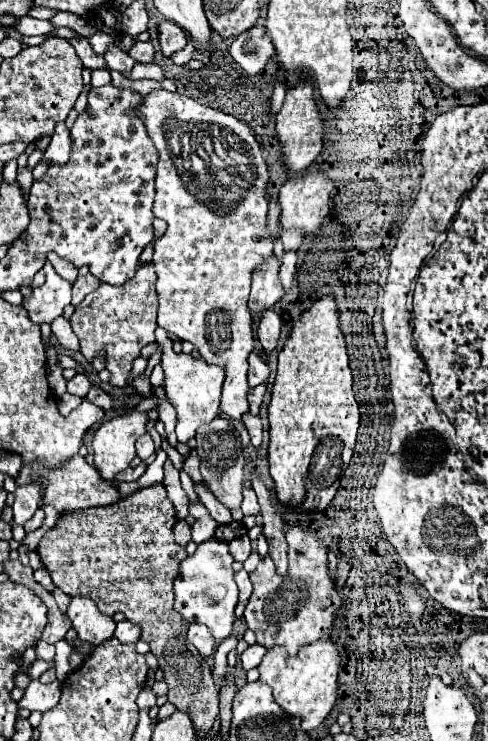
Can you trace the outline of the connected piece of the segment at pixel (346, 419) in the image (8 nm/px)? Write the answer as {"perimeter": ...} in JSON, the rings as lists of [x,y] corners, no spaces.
{"perimeter":[[[332,296],[316,300],[310,310],[302,312],[280,350],[268,420],[268,464],[280,504],[308,514],[324,512],[350,462],[360,424],[346,344]]]}

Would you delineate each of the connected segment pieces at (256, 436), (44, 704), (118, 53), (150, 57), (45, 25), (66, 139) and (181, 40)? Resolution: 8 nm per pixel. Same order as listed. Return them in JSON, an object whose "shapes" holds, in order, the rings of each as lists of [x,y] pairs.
{"shapes":[[[[246,412],[242,416],[242,422],[244,422],[244,426],[246,426],[248,434],[250,434],[250,442],[258,448],[260,442],[262,442],[262,422],[260,422],[260,418],[258,416],[252,416],[250,412]]],[[[34,680],[24,688],[24,696],[18,700],[18,706],[40,712],[52,710],[60,700],[60,688],[62,684],[58,680],[50,684],[42,684],[40,680]]],[[[116,46],[104,54],[104,60],[106,60],[110,70],[116,70],[120,74],[128,74],[132,70],[132,66],[134,66],[134,60]]],[[[134,40],[128,54],[140,64],[150,64],[150,62],[154,62],[154,44],[150,40],[146,40],[146,42]]],[[[20,16],[16,18],[16,26],[14,26],[20,34],[24,36],[36,36],[36,34],[48,34],[54,30],[54,26],[48,20],[36,20],[32,16]]],[[[64,122],[56,124],[56,130],[52,134],[52,140],[48,144],[48,148],[44,150],[44,160],[48,160],[48,164],[66,164],[70,156],[70,132],[66,130]]],[[[168,20],[160,22],[158,32],[160,32],[160,50],[164,56],[172,56],[174,52],[182,50],[188,44],[186,32]]]]}

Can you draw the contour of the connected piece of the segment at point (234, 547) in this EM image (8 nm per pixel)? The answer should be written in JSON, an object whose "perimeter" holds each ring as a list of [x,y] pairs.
{"perimeter":[[[248,536],[234,538],[228,546],[230,546],[230,552],[232,552],[236,562],[244,562],[250,556],[250,540],[248,540]]]}

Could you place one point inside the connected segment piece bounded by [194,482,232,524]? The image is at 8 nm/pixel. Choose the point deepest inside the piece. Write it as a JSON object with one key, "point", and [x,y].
{"point":[217,511]}

